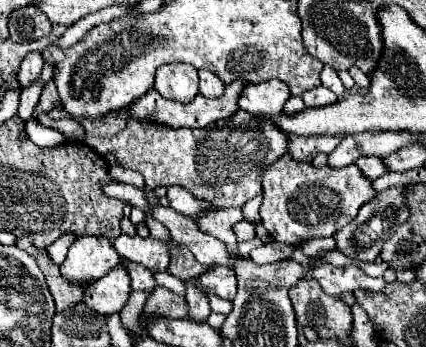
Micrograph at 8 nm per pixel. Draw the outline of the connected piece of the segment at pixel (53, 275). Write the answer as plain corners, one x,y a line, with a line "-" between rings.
26,238
18,240
18,246
24,248
26,252
30,252
30,256
34,256
34,260
38,262
40,270
44,272
46,276
46,284
52,292
52,298
54,298
54,304
56,304
56,312
64,312
71,308
71,301
82,301
83,293
80,286
66,282
62,276
60,276
60,270
58,266
48,258
46,250
38,250
34,248
32,244
28,244

